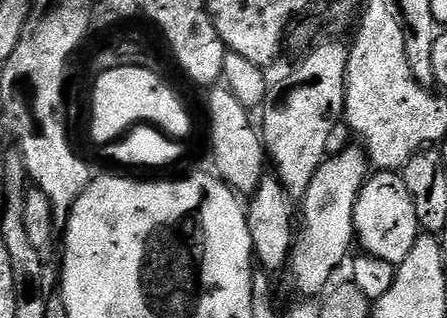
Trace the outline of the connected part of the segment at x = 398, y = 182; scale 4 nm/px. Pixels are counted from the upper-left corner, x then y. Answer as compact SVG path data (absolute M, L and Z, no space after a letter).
M382 171L370 174L355 205L353 222L356 242L366 255L374 255L394 265L402 263L411 253L419 234L415 205L411 193L407 193L404 178L397 171Z

